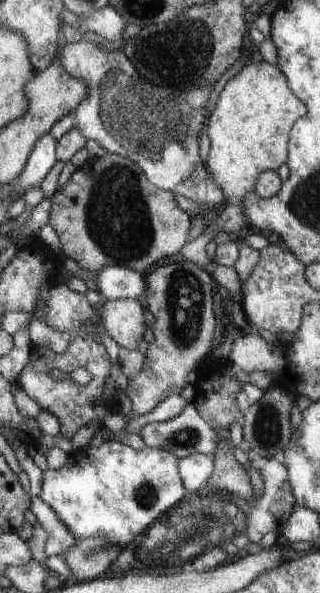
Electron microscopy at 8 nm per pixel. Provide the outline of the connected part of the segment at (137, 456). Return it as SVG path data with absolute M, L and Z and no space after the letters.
M107 440L104 441L99 447L83 447L79 451L70 451L68 459L62 467L58 469L46 469L41 473L40 479L40 495L38 497L52 508L52 511L56 513L58 519L64 523L64 527L68 527L68 531L72 531L76 538L91 538L92 536L102 536L106 538L111 544L124 547L128 545L139 533L144 533L152 523L157 519L160 519L161 515L164 515L171 507L174 507L182 498L188 493L184 487L182 487L180 476L177 472L177 459L168 451L157 447L144 446L139 450L132 449L119 441Z

